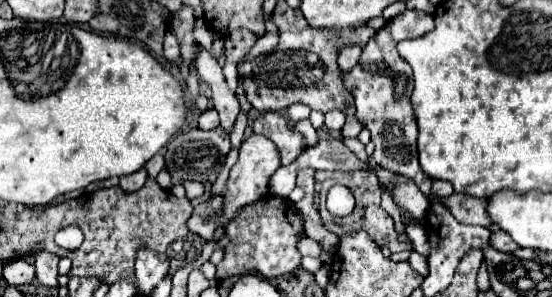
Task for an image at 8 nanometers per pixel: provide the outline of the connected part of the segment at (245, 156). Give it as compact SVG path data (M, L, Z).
M252 134L242 144L238 162L230 170L228 188L222 194L222 212L220 212L220 218L218 218L218 234L214 234L214 242L224 236L224 230L230 224L230 220L234 220L244 206L254 204L254 202L258 202L258 198L264 198L268 194L268 180L278 168L280 168L280 158L278 158L278 148L274 146L274 142L270 142L264 136Z

